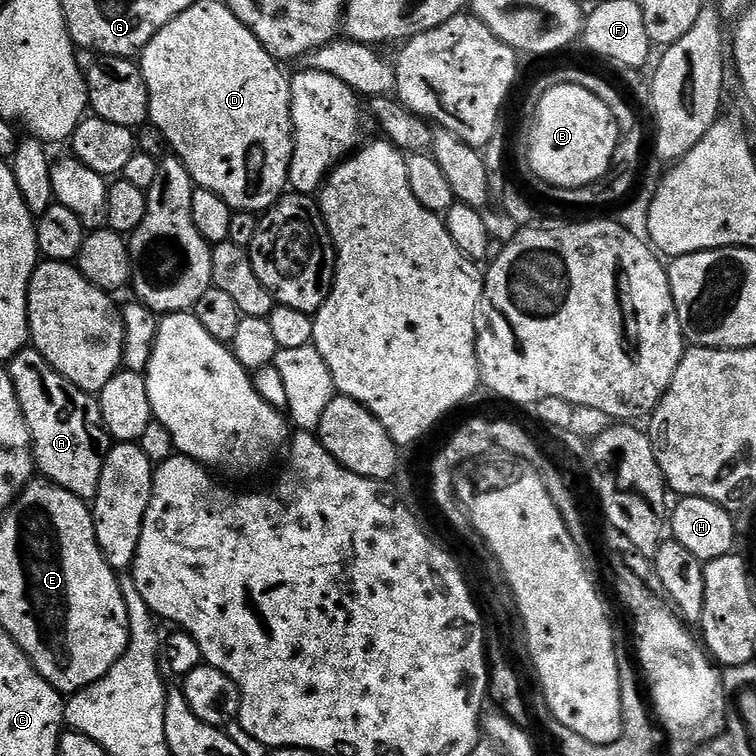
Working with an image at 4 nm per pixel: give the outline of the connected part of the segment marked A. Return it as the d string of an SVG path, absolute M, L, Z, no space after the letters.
M24 354L12 357L7 368L8 376L12 379L11 391L30 437L31 455L32 452L36 455L37 466L57 488L65 488L74 496L87 497L95 489L96 480L100 477L102 456L96 453L92 445L84 412L72 405L68 397L69 389L62 383L61 377L51 370L45 370L39 363L31 364L26 357Z

